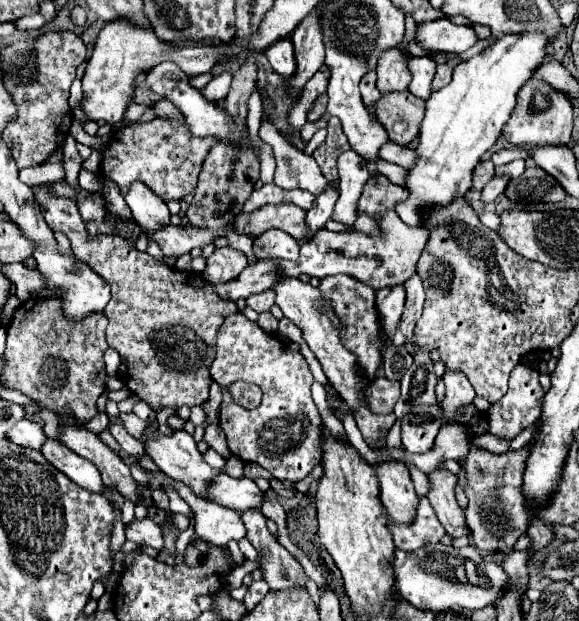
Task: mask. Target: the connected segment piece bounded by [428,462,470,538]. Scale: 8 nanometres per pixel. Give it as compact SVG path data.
M440 462L438 468L428 474L428 480L430 480L428 500L430 500L432 508L436 510L438 520L444 524L446 532L452 538L470 534L470 530L466 528L464 512L456 504L456 496L454 496L456 476L444 468L444 462Z

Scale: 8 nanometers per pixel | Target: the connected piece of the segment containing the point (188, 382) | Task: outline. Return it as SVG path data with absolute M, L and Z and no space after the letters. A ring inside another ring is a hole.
M46 184L32 186L32 192L36 196L36 202L42 208L42 216L46 224L52 230L64 232L72 244L74 256L86 262L94 272L98 272L112 286L112 300L104 308L104 314L110 320L106 328L106 340L110 348L114 348L122 356L130 378L138 380L138 384L142 386L142 388L130 388L130 390L134 390L138 398L148 402L154 410L162 406L170 406L176 410L180 406L204 404L208 400L210 382L212 382L210 366L216 356L218 328L226 316L238 312L238 306L234 302L226 302L220 296L216 296L212 286L206 280L202 280L202 276L198 276L196 272L182 272L178 268L168 268L160 260L152 258L148 252L140 252L132 248L132 244L124 244L124 240L118 236L104 234L104 236L96 236L90 242L84 220L80 212L74 210L76 200L56 196L52 188L48 188Z

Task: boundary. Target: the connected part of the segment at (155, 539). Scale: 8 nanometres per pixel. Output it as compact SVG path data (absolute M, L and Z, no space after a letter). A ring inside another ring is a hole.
M148 516L142 520L134 518L130 524L126 524L126 538L136 542L138 546L152 546L156 550L164 550L162 530Z

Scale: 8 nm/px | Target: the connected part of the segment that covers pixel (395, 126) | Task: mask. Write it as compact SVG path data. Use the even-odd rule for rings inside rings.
M384 92L374 104L374 112L396 144L410 144L424 118L424 100L412 92Z

